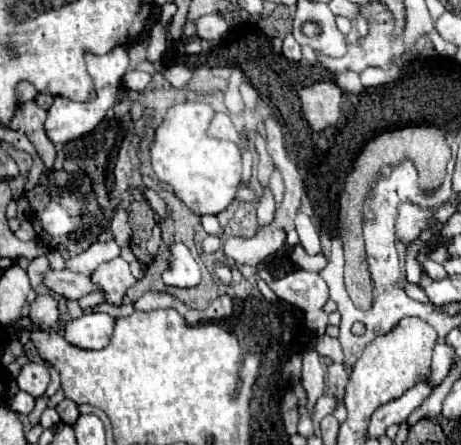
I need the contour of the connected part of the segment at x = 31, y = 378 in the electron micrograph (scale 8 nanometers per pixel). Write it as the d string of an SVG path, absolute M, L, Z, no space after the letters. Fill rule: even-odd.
M26 363L16 379L18 387L34 397L42 397L50 383L50 373L44 363Z

